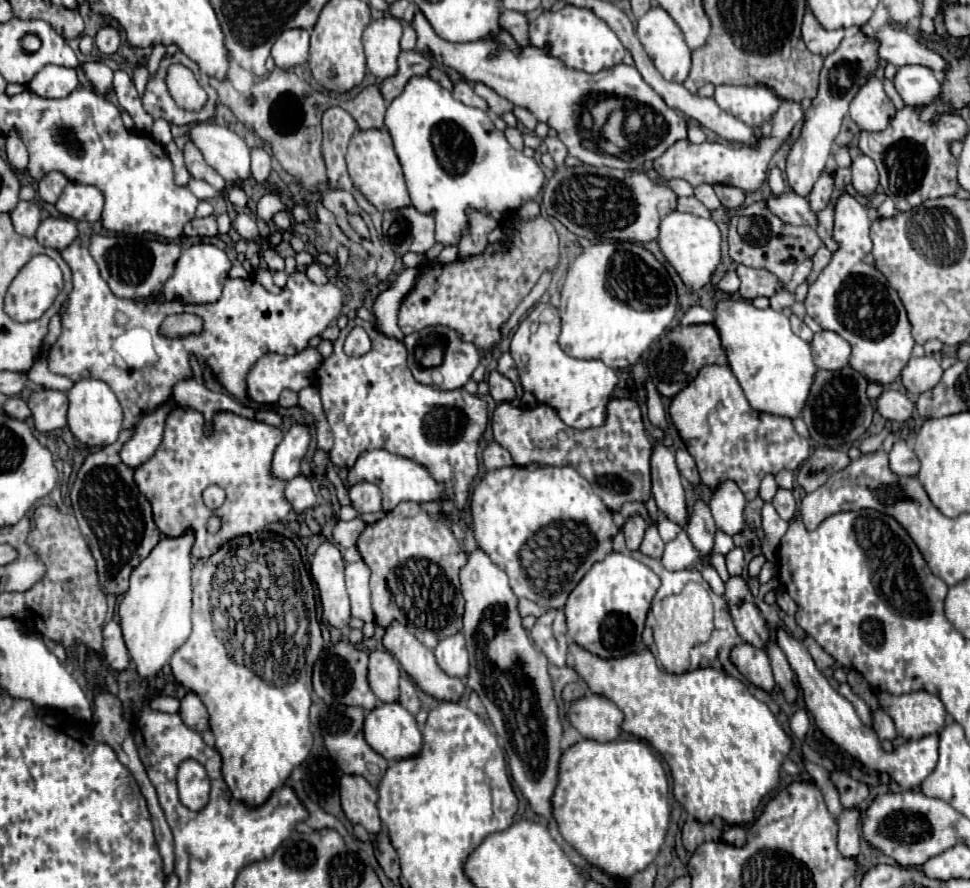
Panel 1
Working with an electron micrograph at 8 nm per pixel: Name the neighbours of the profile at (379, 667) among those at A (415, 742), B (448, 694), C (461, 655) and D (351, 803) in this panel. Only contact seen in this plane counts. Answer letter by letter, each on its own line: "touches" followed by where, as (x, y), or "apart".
A: touches (388, 702)
B: touches (395, 658)
C: apart
D: apart

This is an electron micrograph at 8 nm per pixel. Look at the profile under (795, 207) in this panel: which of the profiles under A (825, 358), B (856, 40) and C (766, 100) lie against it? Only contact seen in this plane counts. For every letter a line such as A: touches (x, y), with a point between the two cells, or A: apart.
A: apart
B: touches (797, 194)
C: apart

